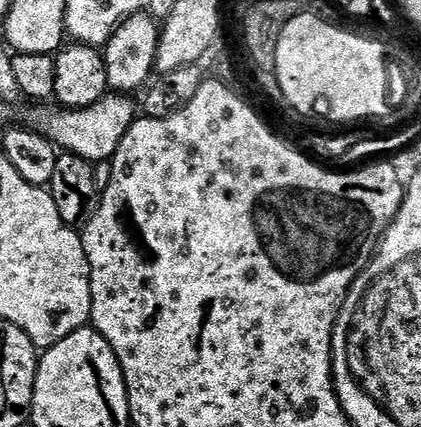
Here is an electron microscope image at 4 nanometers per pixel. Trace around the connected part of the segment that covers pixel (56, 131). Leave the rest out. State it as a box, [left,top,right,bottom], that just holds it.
[34,92,138,164]

